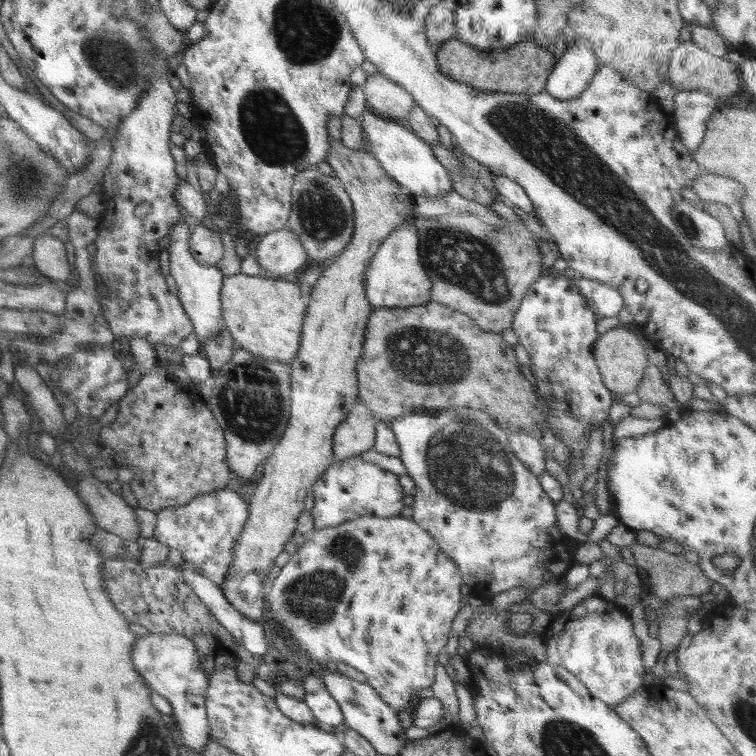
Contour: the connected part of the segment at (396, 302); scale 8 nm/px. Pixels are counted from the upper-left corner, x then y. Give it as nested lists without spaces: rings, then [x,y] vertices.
[[[402,223],[382,241],[375,256],[364,269],[366,298],[374,309],[410,308],[430,302],[432,283],[422,268],[419,254],[419,230],[415,223]]]

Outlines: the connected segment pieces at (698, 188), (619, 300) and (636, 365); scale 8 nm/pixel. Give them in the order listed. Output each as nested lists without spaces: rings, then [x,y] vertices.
[[[702,172],[698,178],[693,182],[692,185],[693,191],[698,194],[699,202],[716,202],[724,205],[731,205],[732,203],[738,203],[740,196],[742,196],[742,186],[728,178],[726,176],[718,174],[710,174]]]
[[[575,277],[580,294],[584,296],[597,318],[617,316],[624,308],[623,298],[618,289],[605,285],[603,282]]]
[[[617,326],[602,333],[595,342],[593,355],[602,375],[604,386],[611,393],[616,392],[619,395],[636,392],[636,388],[644,376],[645,368],[650,366],[638,330],[630,332],[624,326]]]

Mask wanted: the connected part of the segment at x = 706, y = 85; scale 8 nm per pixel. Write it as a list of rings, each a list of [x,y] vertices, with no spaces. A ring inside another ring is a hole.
[[[682,41],[671,52],[668,81],[676,91],[704,90],[716,98],[726,99],[737,92],[740,86],[738,75],[738,67],[734,62],[724,57],[714,56],[691,41]]]

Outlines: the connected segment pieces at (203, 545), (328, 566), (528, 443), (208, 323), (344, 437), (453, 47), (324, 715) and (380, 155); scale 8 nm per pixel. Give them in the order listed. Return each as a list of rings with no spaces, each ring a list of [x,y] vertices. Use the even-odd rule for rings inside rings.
[[[235,485],[218,493],[192,498],[191,501],[182,506],[164,508],[156,513],[158,520],[156,520],[153,538],[170,546],[170,548],[179,550],[184,561],[192,563],[204,577],[212,580],[219,587],[223,584],[224,577],[228,573],[228,567],[232,564],[232,547],[234,547],[234,543],[236,543],[236,539],[238,539],[238,535],[240,535],[248,519],[249,503],[242,498],[242,492],[234,492],[234,490],[236,490]]]
[[[401,515],[394,518],[380,518],[376,516],[364,516],[353,519],[343,524],[322,528],[321,530],[312,530],[308,533],[308,538],[304,545],[290,555],[285,566],[275,570],[269,579],[269,582],[263,586],[264,597],[266,597],[266,614],[264,614],[265,630],[274,630],[274,636],[270,636],[269,641],[274,648],[280,652],[282,658],[294,660],[296,656],[304,656],[308,662],[318,664],[318,666],[327,666],[328,662],[346,662],[353,669],[358,669],[367,677],[367,683],[375,689],[384,702],[395,708],[397,711],[406,710],[408,704],[418,696],[422,688],[432,686],[434,682],[434,673],[436,664],[438,664],[438,653],[444,649],[448,642],[448,636],[452,628],[452,620],[460,608],[461,586],[463,586],[462,576],[451,558],[448,558],[440,550],[440,546],[434,540],[434,537],[426,530],[423,530],[415,524],[413,520],[403,518]]]
[[[526,432],[509,434],[509,446],[515,458],[538,478],[545,472],[545,451],[532,435]]]
[[[178,219],[174,227],[170,229],[170,274],[174,277],[178,286],[177,297],[184,307],[184,311],[192,323],[194,333],[204,340],[216,335],[220,329],[224,329],[225,322],[222,318],[220,289],[222,288],[223,275],[214,265],[202,265],[191,254],[189,243],[190,228],[184,219]]]
[[[356,402],[348,416],[336,427],[333,454],[339,461],[361,455],[375,446],[376,418],[364,402]]]
[[[455,39],[446,40],[435,54],[440,72],[447,77],[458,82],[476,87],[481,91],[498,91],[499,93],[526,93],[533,95],[545,90],[547,78],[550,76],[555,67],[556,59],[553,49],[545,49],[535,44],[533,40],[520,42],[511,48],[504,50],[484,50],[480,52],[478,49],[466,45],[464,42]]]
[[[310,674],[302,677],[302,680],[306,692],[303,701],[312,709],[317,722],[329,728],[344,723],[342,711],[336,699],[328,692],[323,679]]]
[[[369,111],[364,112],[358,121],[362,128],[366,147],[372,152],[372,156],[411,196],[438,197],[453,190],[450,171],[438,162],[430,144],[412,132],[404,122],[392,119],[382,120],[376,113]]]

